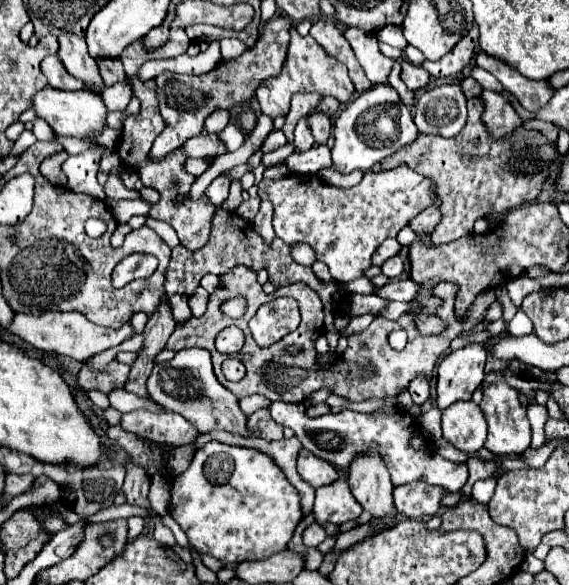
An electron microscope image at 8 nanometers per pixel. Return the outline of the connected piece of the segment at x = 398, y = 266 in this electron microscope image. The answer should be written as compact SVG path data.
M400 255L390 257L390 259L382 265L382 273L384 273L386 277L390 277L390 279L400 277L400 275L404 273L404 269L406 269L406 261L404 261Z

